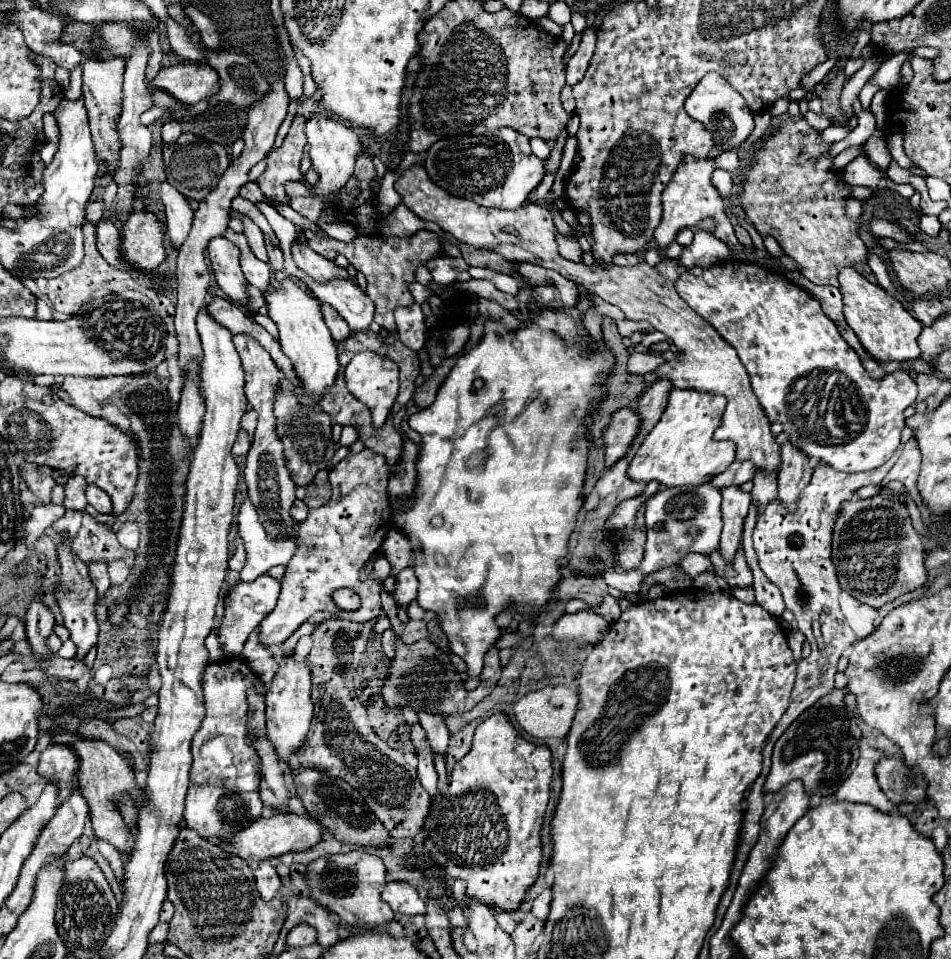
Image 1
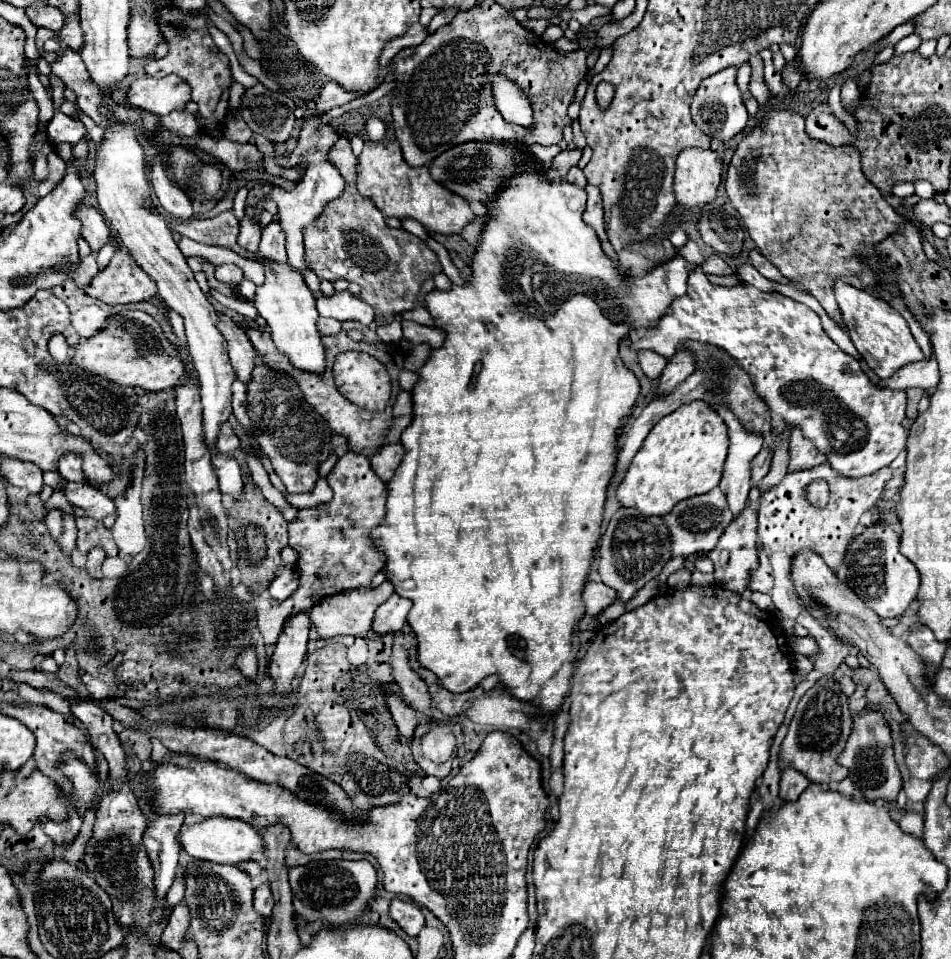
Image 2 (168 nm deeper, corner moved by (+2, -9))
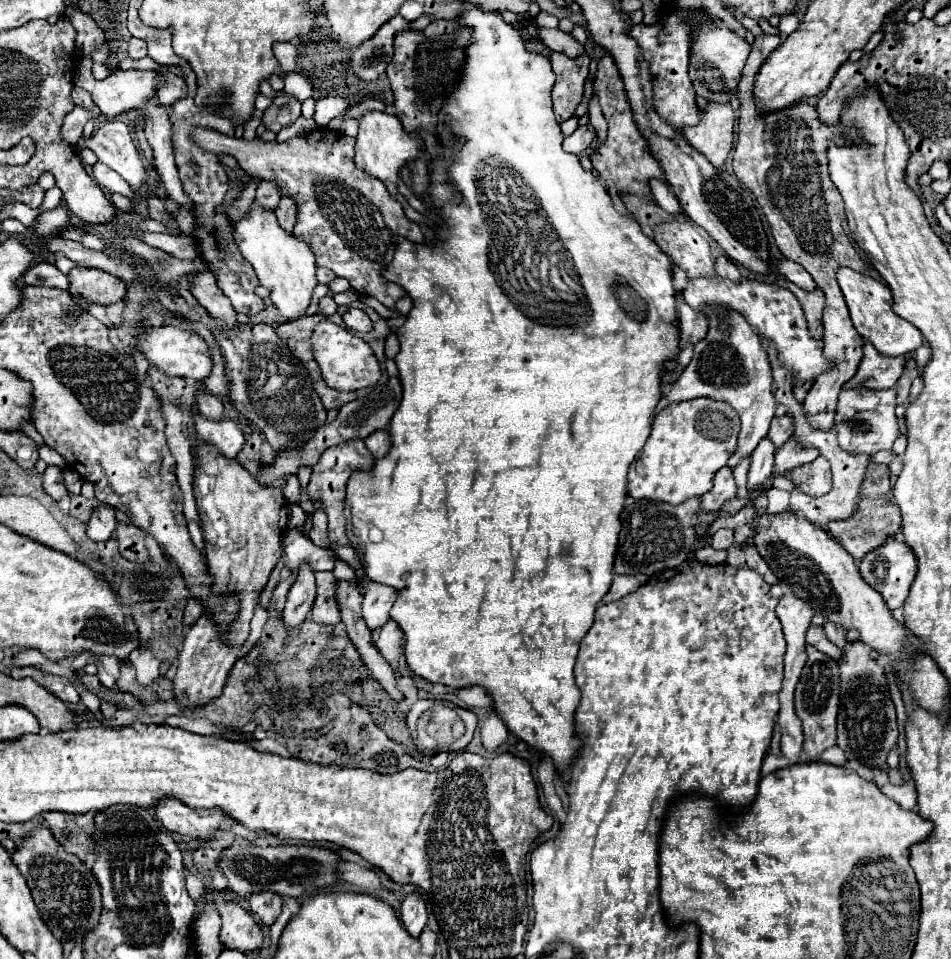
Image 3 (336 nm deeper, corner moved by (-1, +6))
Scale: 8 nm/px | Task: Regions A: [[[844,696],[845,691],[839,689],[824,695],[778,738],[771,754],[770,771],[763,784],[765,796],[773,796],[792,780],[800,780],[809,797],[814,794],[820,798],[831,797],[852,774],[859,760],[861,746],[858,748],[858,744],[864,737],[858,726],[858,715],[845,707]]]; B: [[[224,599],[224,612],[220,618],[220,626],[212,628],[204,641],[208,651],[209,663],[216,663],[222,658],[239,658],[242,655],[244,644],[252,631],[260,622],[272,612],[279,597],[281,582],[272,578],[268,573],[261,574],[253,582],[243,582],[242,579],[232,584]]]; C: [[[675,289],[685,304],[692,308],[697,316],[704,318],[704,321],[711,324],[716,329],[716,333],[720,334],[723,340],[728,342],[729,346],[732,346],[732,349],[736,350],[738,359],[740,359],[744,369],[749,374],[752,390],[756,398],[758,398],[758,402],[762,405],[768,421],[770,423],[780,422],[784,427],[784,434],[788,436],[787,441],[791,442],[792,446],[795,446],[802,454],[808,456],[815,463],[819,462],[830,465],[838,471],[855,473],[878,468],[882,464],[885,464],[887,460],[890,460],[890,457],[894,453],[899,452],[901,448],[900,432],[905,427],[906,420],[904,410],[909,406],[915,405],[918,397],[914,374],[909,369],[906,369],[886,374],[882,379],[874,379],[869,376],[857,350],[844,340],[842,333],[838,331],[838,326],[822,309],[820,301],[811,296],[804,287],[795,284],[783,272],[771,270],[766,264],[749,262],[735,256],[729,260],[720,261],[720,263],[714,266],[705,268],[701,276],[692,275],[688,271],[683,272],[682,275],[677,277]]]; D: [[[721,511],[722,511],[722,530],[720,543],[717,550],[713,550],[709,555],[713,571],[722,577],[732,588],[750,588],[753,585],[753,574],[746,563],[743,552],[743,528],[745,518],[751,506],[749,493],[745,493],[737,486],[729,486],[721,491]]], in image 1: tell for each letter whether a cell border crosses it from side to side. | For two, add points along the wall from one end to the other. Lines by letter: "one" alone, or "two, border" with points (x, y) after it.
A: one
B: two, border (216, 628), (217, 641), (224, 656)
C: one
D: two, border (741, 545), (729, 562), (718, 553), (717, 549)

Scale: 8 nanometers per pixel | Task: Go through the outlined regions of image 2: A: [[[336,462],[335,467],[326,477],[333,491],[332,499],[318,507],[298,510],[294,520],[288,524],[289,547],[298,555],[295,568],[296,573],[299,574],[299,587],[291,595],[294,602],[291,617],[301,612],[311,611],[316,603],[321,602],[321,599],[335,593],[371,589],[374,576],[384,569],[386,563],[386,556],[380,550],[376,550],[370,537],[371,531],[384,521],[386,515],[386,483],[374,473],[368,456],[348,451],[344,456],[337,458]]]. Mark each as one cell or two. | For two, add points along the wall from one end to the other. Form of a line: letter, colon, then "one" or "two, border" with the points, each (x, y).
A: one

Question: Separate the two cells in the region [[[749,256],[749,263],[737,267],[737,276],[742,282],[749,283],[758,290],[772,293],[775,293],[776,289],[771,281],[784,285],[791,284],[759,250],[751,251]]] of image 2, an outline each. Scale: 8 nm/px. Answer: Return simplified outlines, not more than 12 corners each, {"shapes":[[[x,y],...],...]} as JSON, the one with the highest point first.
{"shapes":[[[759,250],[749,253],[749,264],[769,281],[791,284]],[[752,264],[737,267],[737,276],[758,290],[776,292]]]}

